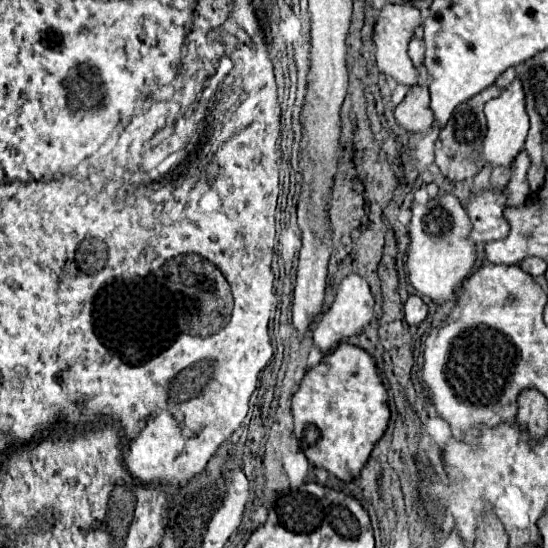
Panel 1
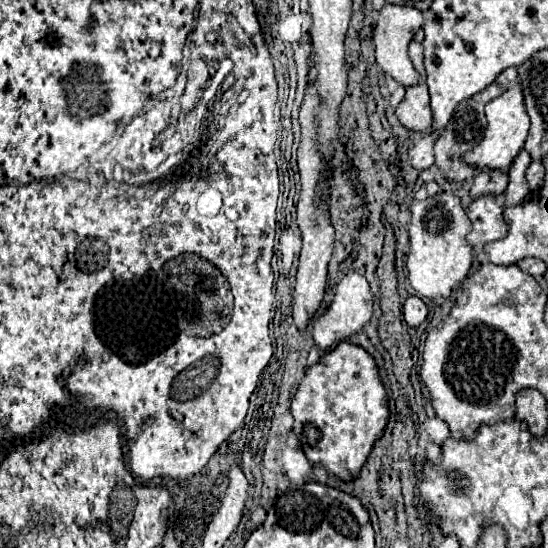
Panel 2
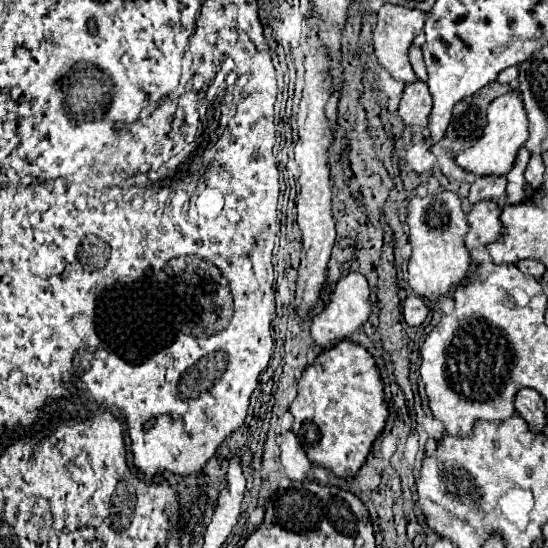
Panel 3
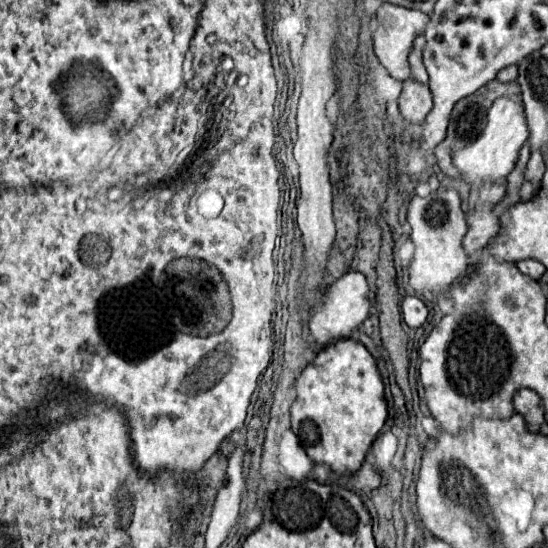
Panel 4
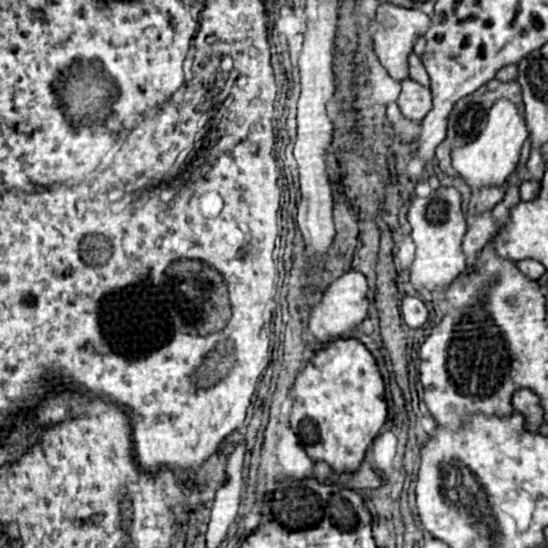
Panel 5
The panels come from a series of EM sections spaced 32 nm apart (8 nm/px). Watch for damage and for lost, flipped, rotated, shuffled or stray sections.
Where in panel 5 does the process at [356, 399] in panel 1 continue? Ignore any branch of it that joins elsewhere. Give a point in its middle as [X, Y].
[339, 398]

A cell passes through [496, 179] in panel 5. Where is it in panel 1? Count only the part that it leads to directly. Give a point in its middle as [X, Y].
[509, 123]

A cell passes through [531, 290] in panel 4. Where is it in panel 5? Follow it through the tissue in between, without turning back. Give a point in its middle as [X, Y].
[495, 340]

